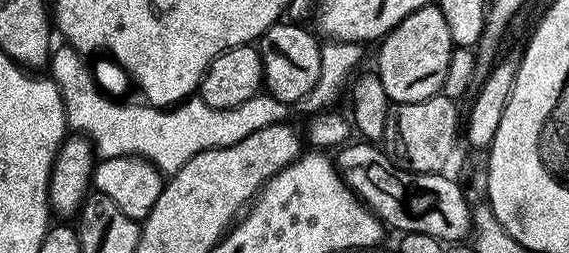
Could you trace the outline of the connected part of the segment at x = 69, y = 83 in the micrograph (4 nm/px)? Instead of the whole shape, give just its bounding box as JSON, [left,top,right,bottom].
[48,43,287,174]

